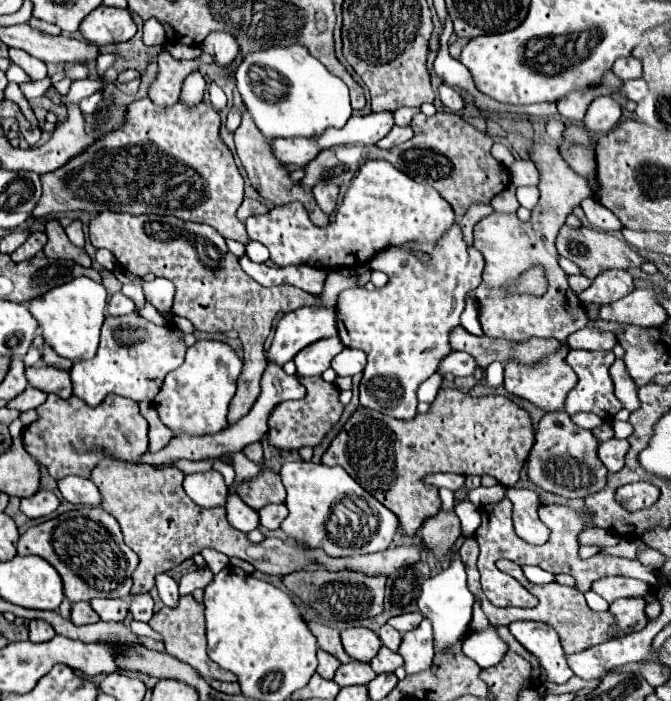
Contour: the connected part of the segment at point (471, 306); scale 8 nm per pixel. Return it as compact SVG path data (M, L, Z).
M467 298L467 306L465 306L465 312L461 314L461 324L463 328L473 334L473 336L481 336L483 330L481 330L481 324L479 324L479 310L477 310L477 304Z

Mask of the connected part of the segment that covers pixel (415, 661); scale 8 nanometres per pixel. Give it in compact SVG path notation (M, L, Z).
M423 618L423 622L415 630L403 634L399 654L405 660L407 674L417 674L431 666L435 650L433 650L433 626L429 618Z

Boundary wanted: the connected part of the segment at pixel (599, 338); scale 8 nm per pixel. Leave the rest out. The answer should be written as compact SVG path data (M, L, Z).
M585 326L569 336L571 349L582 350L611 350L617 344L613 332L597 330L593 326Z

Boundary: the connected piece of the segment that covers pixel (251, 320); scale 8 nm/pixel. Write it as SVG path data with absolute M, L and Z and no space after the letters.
M101 212L89 222L89 240L95 248L107 248L115 254L121 268L136 276L146 273L163 276L171 280L177 288L173 312L193 322L193 326L201 332L215 333L235 331L243 344L243 370L237 382L237 394L231 400L227 421L234 424L243 418L259 396L259 380L267 366L263 342L267 340L273 318L279 312L293 312L301 306L335 306L339 292L357 286L357 278L343 276L339 272L331 272L327 276L327 284L319 298L297 290L295 286L281 284L273 288L263 288L253 282L239 266L235 254L229 252L225 240L217 230L207 224L185 222L173 216L155 216L155 214L117 214L117 212Z

